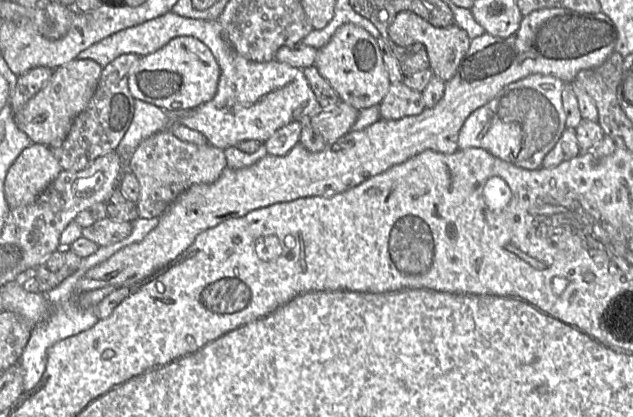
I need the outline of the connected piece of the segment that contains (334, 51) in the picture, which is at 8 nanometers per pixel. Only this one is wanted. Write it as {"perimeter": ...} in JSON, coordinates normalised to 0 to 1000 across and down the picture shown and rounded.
{"perimeter":[[[556,55],[537,62],[521,98],[502,118],[496,156],[537,242],[566,266],[599,252],[618,204],[596,96],[575,67]]]}

